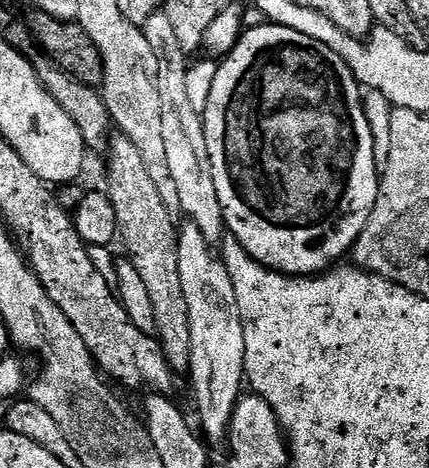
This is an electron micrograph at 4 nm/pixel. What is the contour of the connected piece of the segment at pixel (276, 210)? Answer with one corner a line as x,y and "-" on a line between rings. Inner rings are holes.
269,22
261,23
255,28
247,27
238,37
238,45
218,64
212,94
208,94
208,102
202,112
204,138
208,142
208,158
212,162
212,178
216,178
216,194
220,194
226,231
238,239
238,244
248,250
253,260
285,276
316,276
337,265
341,261
338,259
353,249
368,222
368,214
372,214
372,206
376,206
380,164
374,161
374,132
370,129
370,120
362,105
363,89
336,50
328,50
324,42
316,42
316,38
308,38
308,34
300,34
297,30
288,30

